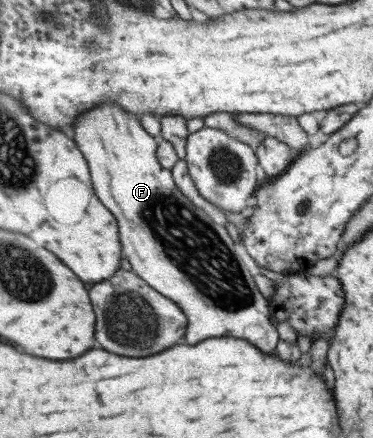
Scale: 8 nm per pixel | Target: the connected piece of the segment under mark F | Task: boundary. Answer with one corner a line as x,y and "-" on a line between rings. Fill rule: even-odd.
101,103
97,109
89,109
89,113
77,121
77,129
73,129
76,145
84,160
89,161
88,169
93,169
96,196
101,197
101,203
117,219
121,253
139,279
173,300
185,314
187,345
195,345
207,337
241,337
261,351
273,351
278,340
276,321
270,315
269,301
259,294
249,269
241,259
244,247
235,245
225,228
211,221
204,210
196,208
177,190
170,170
161,167
157,161
157,137
149,135
139,121
137,117
121,111
119,105

